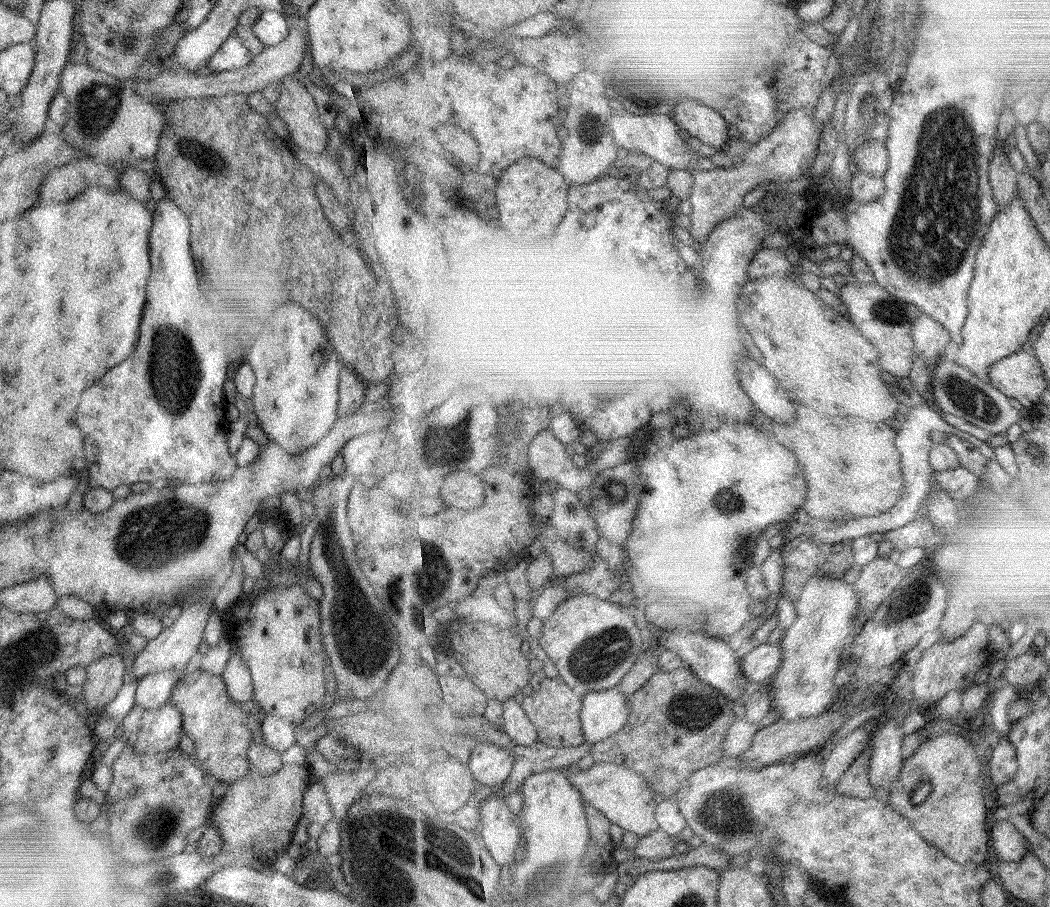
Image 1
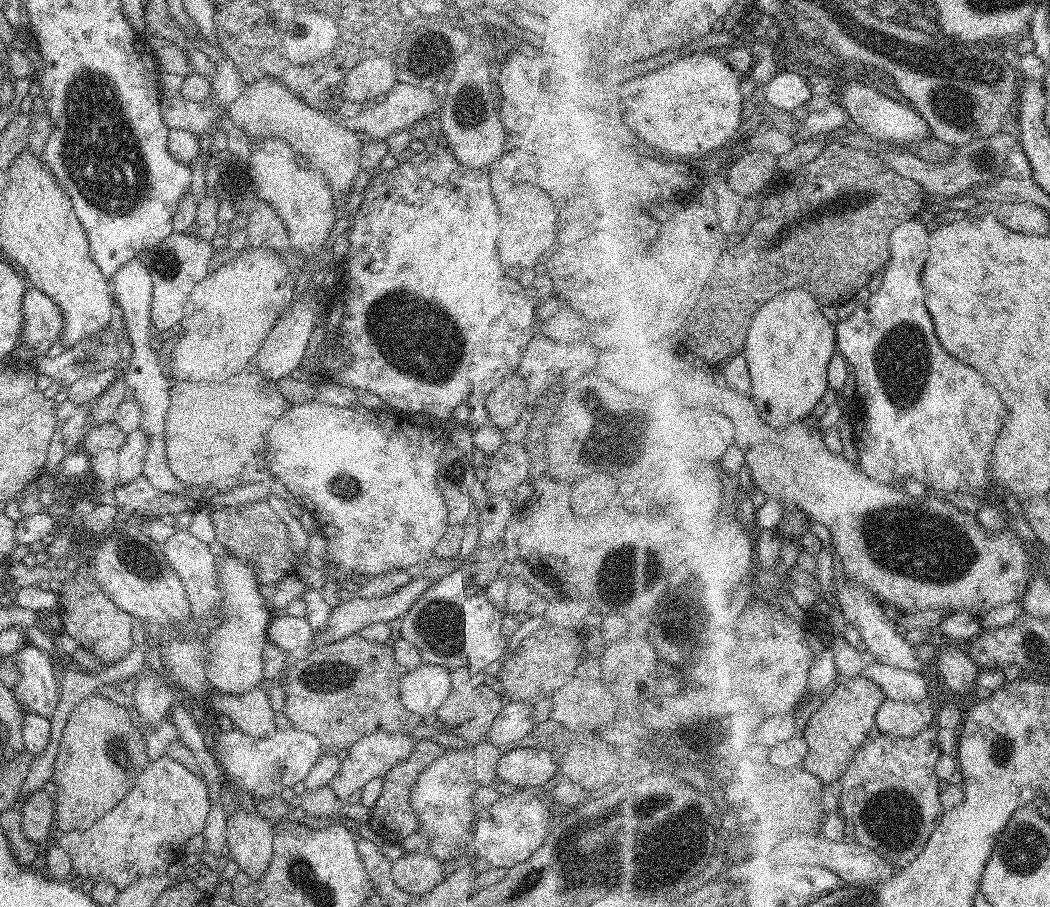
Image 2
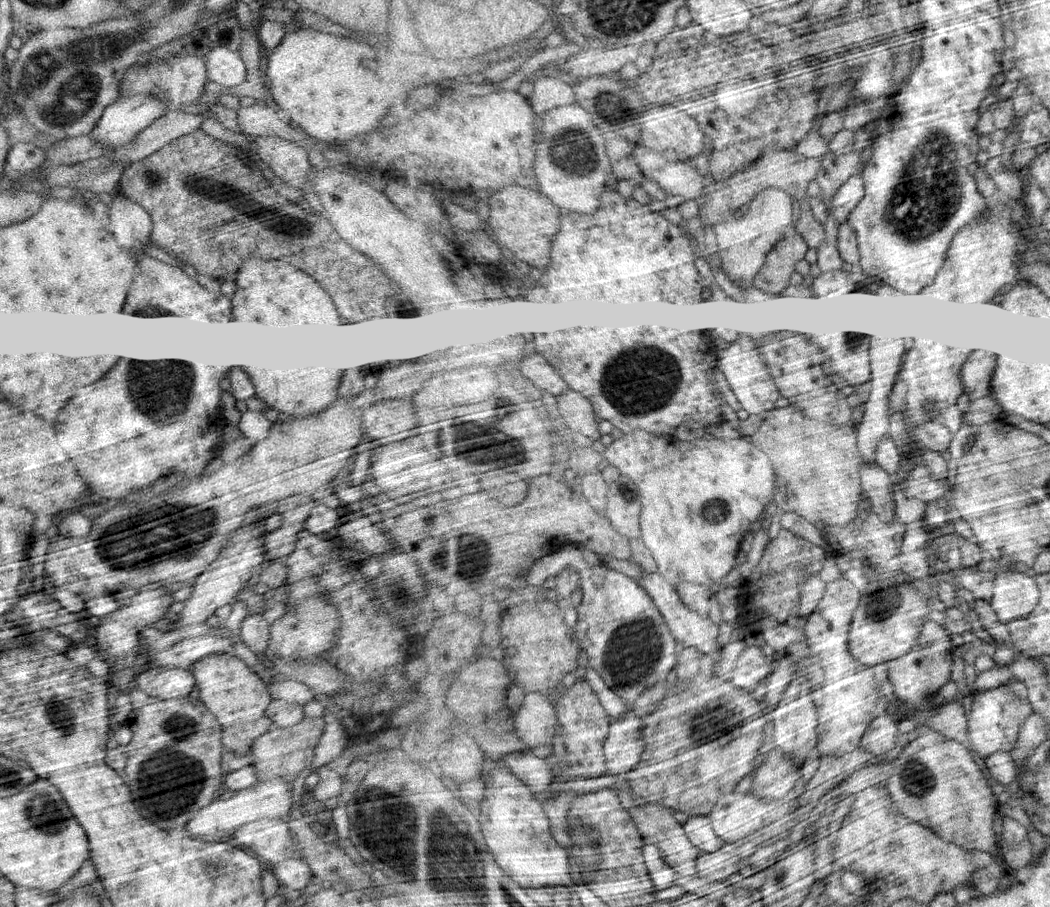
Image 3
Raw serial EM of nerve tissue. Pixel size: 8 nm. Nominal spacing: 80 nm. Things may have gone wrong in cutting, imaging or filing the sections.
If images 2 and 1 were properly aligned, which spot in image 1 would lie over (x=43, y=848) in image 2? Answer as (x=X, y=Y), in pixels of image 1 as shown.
(x=1002, y=875)

